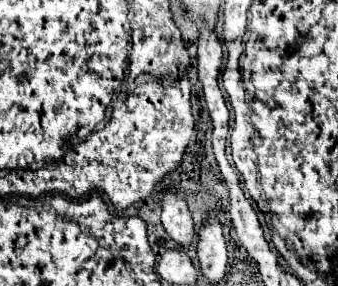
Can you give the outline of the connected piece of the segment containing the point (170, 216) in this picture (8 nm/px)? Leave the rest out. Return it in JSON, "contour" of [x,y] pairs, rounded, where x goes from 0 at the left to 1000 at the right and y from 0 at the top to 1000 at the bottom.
{"contour":[[[488,675],[476,696],[476,724],[476,780],[488,808],[536,864],[553,864],[571,843],[571,773],[547,689],[536,675]]]}

